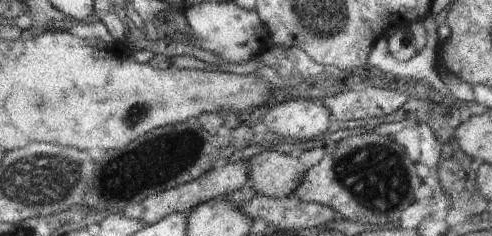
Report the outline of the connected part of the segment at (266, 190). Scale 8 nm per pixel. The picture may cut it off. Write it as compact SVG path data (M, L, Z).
M263 151L255 154L248 160L249 176L248 185L254 189L260 196L281 199L290 196L291 192L299 186L300 179L307 171L296 157L290 157L287 154L279 154L276 151Z

